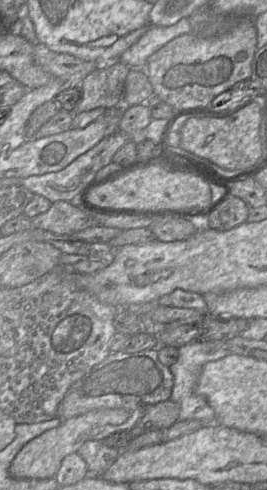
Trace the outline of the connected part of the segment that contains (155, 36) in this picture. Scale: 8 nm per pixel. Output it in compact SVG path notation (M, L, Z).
M182 18L172 26L152 25L145 34L117 59L130 68L143 69L147 59L174 38L191 31L188 18Z

